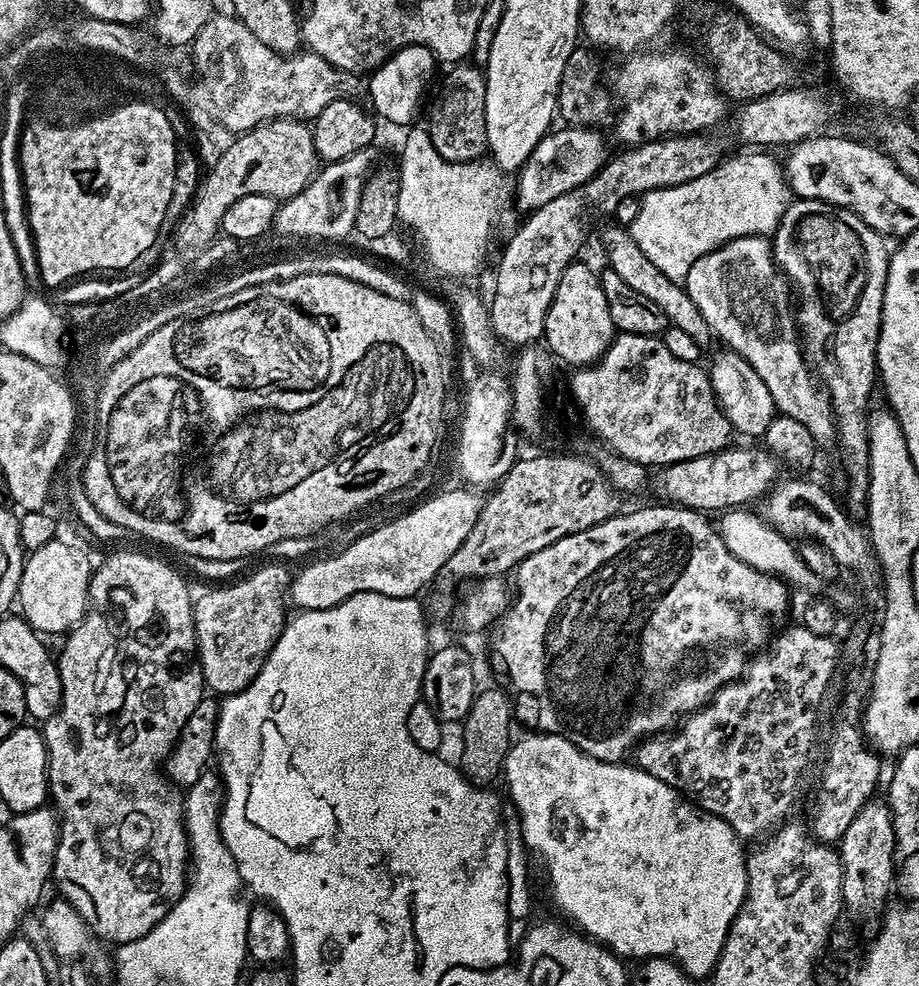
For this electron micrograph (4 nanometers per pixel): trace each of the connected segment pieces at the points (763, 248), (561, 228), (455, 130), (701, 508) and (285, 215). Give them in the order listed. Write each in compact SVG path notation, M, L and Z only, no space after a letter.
M769 237L734 238L721 248L707 252L690 266L682 284L694 306L702 310L702 318L706 318L715 339L741 355L766 382L777 413L798 418L798 422L810 430L818 446L831 445L836 439L832 403L822 394L808 361L804 359L798 325L790 311L790 285L776 266Z
M689 132L686 136L665 136L658 140L648 140L645 144L625 147L620 150L624 152L618 153L617 156L615 153L609 158L600 168L600 172L585 182L583 187L564 193L561 197L554 198L553 201L533 211L527 217L529 220L509 238L508 245L500 256L500 265L496 268L496 289L492 292L488 310L488 320L492 323L493 333L503 343L505 340L508 344L520 344L519 346L528 346L539 341L544 335L546 314L554 298L558 278L562 276L564 269L579 257L576 255L584 244L584 224L580 219L587 214L588 208L612 214L615 213L618 202L622 202L622 198L631 196L640 198L646 192L653 192L655 188L669 188L685 184L694 178L702 178L725 159L729 151L727 138L716 135L720 134Z
M456 62L444 76L432 105L428 108L426 125L433 148L450 163L470 163L485 155L486 138L486 76L472 62Z
M729 446L722 449L721 452L713 452L705 454L698 458L690 458L682 462L674 462L673 464L663 465L659 469L660 472L656 478L654 476L654 484L656 480L656 492L661 501L677 505L681 508L693 508L695 512L703 512L705 514L720 514L727 509L739 509L741 506L748 506L751 500L759 501L777 483L776 468L778 462L763 447L757 448L736 448L737 446Z
M375 147L363 148L349 158L329 161L312 177L310 183L290 199L283 201L276 211L273 229L286 238L322 238L340 240L355 231L358 204L364 184L371 175L376 160Z

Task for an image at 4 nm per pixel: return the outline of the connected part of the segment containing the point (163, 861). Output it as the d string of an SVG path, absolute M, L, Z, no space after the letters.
M112 552L104 561L99 565L95 565L94 571L91 574L88 590L88 604L87 612L84 613L82 621L71 629L63 637L64 649L61 650L60 656L58 652L58 667L60 670L60 681L62 682L62 698L60 699L60 708L49 720L43 721L42 735L44 737L44 745L48 751L48 790L50 793L51 803L54 805L55 811L58 813L60 821L60 837L58 838L58 846L54 854L54 862L52 863L51 879L54 881L54 888L56 888L59 895L70 906L74 906L74 910L82 917L88 924L88 929L92 931L93 937L104 940L109 940L112 946L119 946L122 944L129 944L138 938L142 938L146 934L150 934L150 930L154 930L154 926L158 926L158 922L162 922L162 918L172 909L173 904L179 896L184 892L188 883L190 875L190 857L188 854L188 835L184 829L184 798L181 789L176 784L172 783L165 773L162 771L162 765L165 760L170 756L172 748L175 746L179 738L180 731L186 725L187 719L190 714L193 714L194 708L198 706L201 699L206 696L206 685L204 683L204 675L200 669L200 661L196 658L196 631L194 630L194 614L192 613L194 607L194 595L188 589L188 584L184 581L184 576L176 568L171 568L164 560L159 560L156 556L147 556L144 552Z

